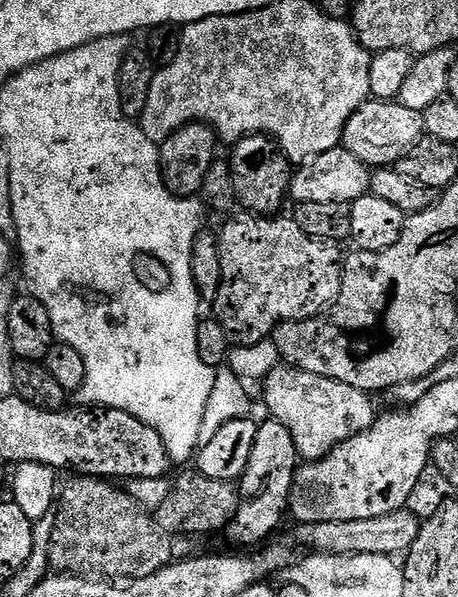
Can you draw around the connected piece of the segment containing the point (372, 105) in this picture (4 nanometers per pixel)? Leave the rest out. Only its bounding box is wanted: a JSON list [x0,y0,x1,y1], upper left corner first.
[341,100,424,168]

